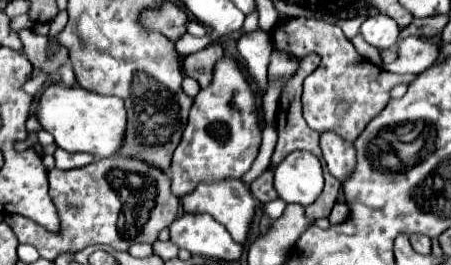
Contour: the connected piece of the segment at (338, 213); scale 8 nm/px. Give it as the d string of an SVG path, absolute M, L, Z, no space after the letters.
M337 201L337 203L333 205L333 209L331 209L329 221L331 221L333 225L335 225L335 223L343 223L343 221L347 219L347 213L349 213L347 205L345 205L345 203L341 203L341 201Z

